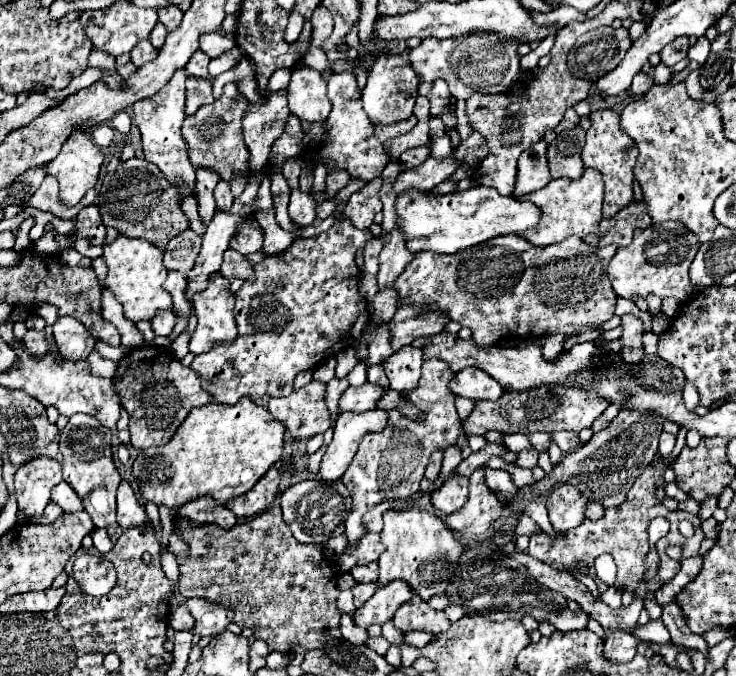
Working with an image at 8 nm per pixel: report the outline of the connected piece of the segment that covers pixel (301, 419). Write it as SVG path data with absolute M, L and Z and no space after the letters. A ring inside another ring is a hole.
M310 381L288 397L268 399L270 415L280 421L294 439L310 439L330 427L330 413L324 403L324 383Z

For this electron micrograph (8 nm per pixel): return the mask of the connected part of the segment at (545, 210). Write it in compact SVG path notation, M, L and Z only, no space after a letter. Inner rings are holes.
M584 169L584 175L580 179L552 179L548 185L544 185L538 191L532 191L520 199L532 201L542 209L542 219L536 229L524 233L522 237L530 241L532 245L546 247L552 243L560 243L568 235L586 237L590 233L600 233L600 219L602 219L602 195L604 195L604 181L596 169Z

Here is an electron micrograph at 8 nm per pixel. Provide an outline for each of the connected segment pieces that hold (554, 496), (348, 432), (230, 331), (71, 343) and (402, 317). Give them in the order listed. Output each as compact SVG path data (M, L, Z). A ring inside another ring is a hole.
M556 485L548 497L546 507L550 515L550 523L556 533L576 529L584 521L584 507L588 499L572 485Z
M374 409L368 413L340 413L334 425L334 439L330 441L318 469L318 479L338 481L352 457L356 455L358 443L370 431L380 431L386 425L386 413Z
M220 275L210 277L208 287L200 293L196 293L196 297L192 297L194 303L194 313L198 317L198 327L190 339L190 351L192 353L204 353L208 349L212 349L216 343L222 341L234 341L236 339L236 321L234 321L234 295L228 291L228 281Z
M58 317L58 321L52 325L52 331L58 343L60 355L66 361L74 361L74 363L84 361L94 349L96 339L74 317Z
M400 307L396 311L396 315L388 321L388 327L392 331L390 345L394 351L398 351L400 347L414 343L414 339L418 339L418 337L440 333L446 323L448 323L448 319L440 313L432 313L428 317L422 317L420 309Z

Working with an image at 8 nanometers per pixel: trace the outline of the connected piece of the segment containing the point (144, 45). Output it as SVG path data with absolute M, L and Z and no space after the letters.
M148 39L140 41L140 43L130 51L132 63L134 63L136 67L146 65L146 63L148 63L148 61L152 61L156 55L158 55L158 49L156 49L156 47L152 47L152 43L150 43Z

